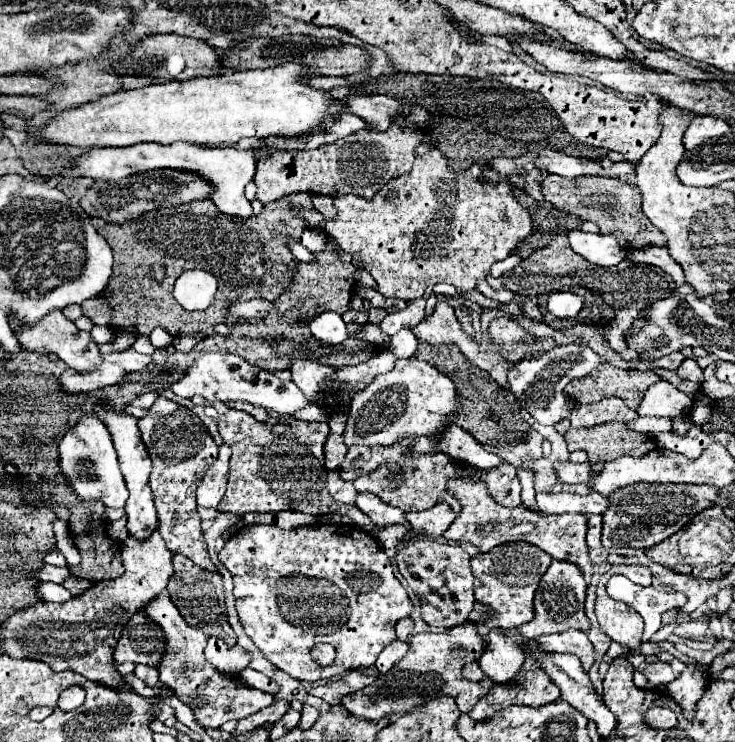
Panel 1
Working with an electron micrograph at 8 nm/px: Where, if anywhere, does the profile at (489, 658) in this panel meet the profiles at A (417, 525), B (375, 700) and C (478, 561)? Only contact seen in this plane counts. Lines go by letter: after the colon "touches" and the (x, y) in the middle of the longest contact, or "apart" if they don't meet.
A: apart
B: touches (484, 649)
C: touches (494, 628)

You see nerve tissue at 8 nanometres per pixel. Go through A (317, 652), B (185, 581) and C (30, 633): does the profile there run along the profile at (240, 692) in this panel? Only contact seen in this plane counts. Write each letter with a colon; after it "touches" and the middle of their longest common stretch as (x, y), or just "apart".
A: apart
B: touches (182, 615)
C: touches (153, 599)

